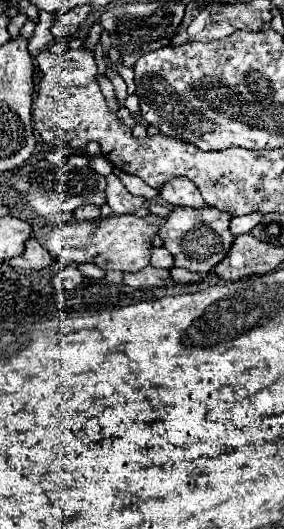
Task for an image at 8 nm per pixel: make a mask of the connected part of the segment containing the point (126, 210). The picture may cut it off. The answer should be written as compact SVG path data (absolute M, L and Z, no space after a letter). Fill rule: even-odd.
M110 174L106 180L108 180L106 188L108 206L112 208L114 214L134 214L146 202L146 198L142 196L132 196L126 190L126 186L116 178L116 174Z

